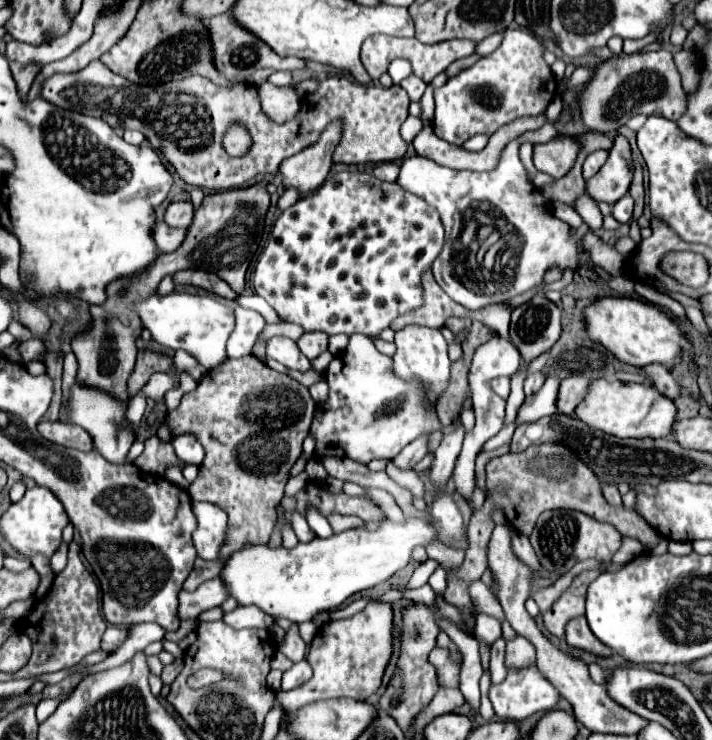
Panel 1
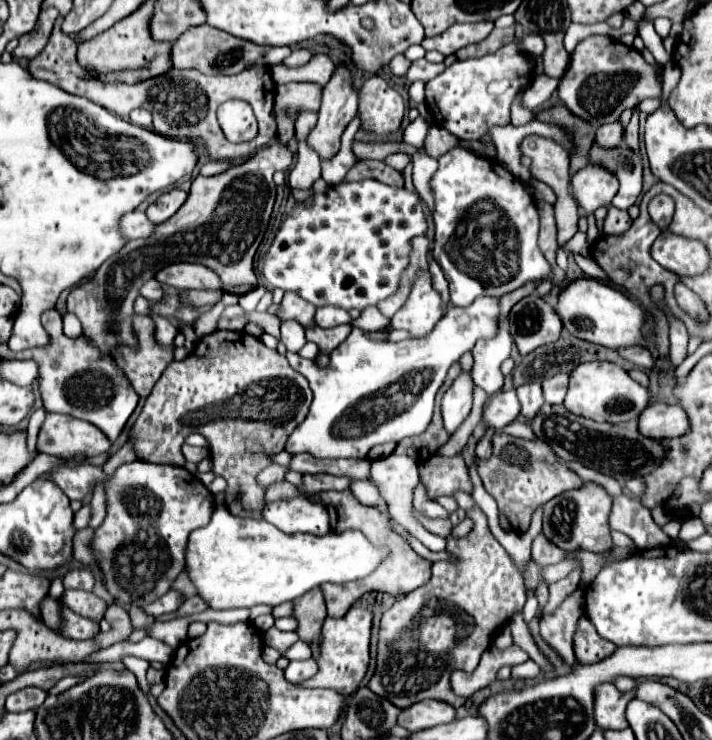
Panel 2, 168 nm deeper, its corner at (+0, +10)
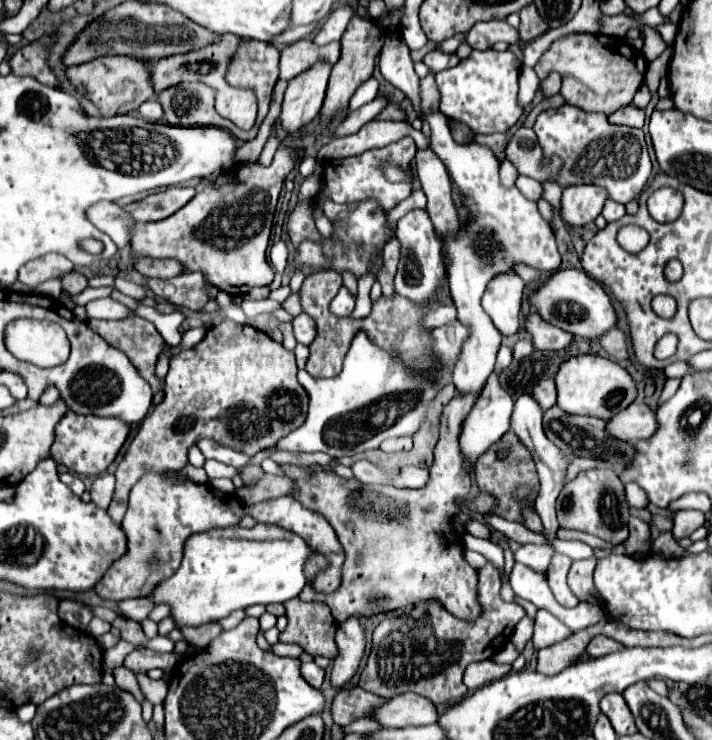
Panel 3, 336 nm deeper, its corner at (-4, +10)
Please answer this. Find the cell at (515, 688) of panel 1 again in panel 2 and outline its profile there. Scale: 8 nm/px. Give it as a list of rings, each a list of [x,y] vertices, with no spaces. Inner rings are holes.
[[[527,660],[527,662],[523,662],[523,664],[519,664],[519,666],[513,668],[511,678],[517,680],[517,682],[527,682],[527,680],[537,680],[539,674],[541,674],[539,666],[533,660]]]

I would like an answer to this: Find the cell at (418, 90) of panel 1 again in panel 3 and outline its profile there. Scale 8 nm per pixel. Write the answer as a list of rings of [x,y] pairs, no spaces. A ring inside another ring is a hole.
[[[433,50],[433,52],[429,52],[425,58],[423,58],[423,62],[433,70],[433,72],[441,72],[441,70],[445,70],[445,68],[453,68],[453,66],[457,66],[459,64],[459,56],[457,54],[445,54],[445,52],[441,52],[441,50]]]

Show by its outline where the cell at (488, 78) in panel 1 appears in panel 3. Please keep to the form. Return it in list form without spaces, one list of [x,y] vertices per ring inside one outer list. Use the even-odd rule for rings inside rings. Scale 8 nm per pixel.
[[[473,50],[469,58],[461,60],[455,68],[435,74],[441,92],[441,112],[447,118],[461,120],[477,134],[507,132],[523,114],[523,108],[517,102],[519,68],[521,64],[511,50]]]

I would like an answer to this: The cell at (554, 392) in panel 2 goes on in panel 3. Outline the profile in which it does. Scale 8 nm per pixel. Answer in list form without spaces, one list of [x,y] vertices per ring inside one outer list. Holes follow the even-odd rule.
[[[543,378],[543,382],[537,382],[531,388],[531,396],[535,398],[535,402],[539,402],[539,406],[543,410],[549,410],[551,406],[555,406],[557,402],[557,392],[555,392],[555,384],[551,378]]]

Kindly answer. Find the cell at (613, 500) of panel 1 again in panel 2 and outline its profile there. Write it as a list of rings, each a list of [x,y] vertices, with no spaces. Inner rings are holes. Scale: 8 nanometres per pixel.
[[[625,494],[613,498],[613,512],[609,516],[611,530],[619,530],[627,534],[637,550],[657,548],[671,544],[671,538],[655,524],[649,508],[645,508],[639,500],[633,500]]]

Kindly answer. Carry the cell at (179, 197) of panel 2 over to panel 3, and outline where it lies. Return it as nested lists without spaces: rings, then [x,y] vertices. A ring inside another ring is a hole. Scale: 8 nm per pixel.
[[[167,188],[155,194],[145,196],[143,200],[137,200],[133,204],[127,204],[125,210],[135,218],[135,222],[159,222],[175,214],[179,208],[183,208],[193,196],[197,194],[195,188]]]

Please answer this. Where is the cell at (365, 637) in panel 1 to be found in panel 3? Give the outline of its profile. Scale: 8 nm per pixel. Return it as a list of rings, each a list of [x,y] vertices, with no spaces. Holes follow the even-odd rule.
[[[349,618],[337,630],[337,646],[339,654],[335,656],[335,668],[331,670],[331,684],[335,688],[343,688],[345,682],[357,672],[359,662],[365,654],[365,632],[357,618]]]

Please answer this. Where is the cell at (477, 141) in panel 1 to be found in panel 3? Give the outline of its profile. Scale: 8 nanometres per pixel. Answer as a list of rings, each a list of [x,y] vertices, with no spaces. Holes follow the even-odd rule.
[[[563,104],[555,110],[545,110],[535,122],[535,133],[543,150],[544,160],[554,154],[563,160],[561,174],[551,182],[565,186],[595,184],[607,190],[607,196],[619,204],[635,200],[651,176],[651,160],[647,154],[645,134],[641,128],[615,126],[607,122],[607,114],[579,110]]]

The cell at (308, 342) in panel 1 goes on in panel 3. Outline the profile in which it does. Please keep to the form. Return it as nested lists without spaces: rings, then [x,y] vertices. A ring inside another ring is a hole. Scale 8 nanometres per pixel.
[[[343,286],[335,296],[335,300],[331,302],[331,312],[337,316],[351,316],[353,308],[355,308],[355,296]]]

